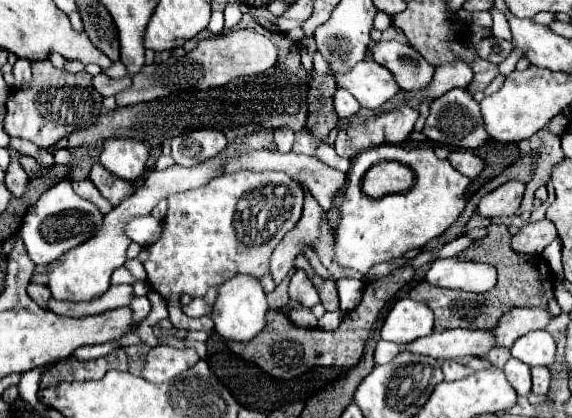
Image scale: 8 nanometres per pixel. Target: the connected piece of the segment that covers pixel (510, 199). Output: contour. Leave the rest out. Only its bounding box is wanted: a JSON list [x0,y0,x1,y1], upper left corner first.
[477,182,525,218]

